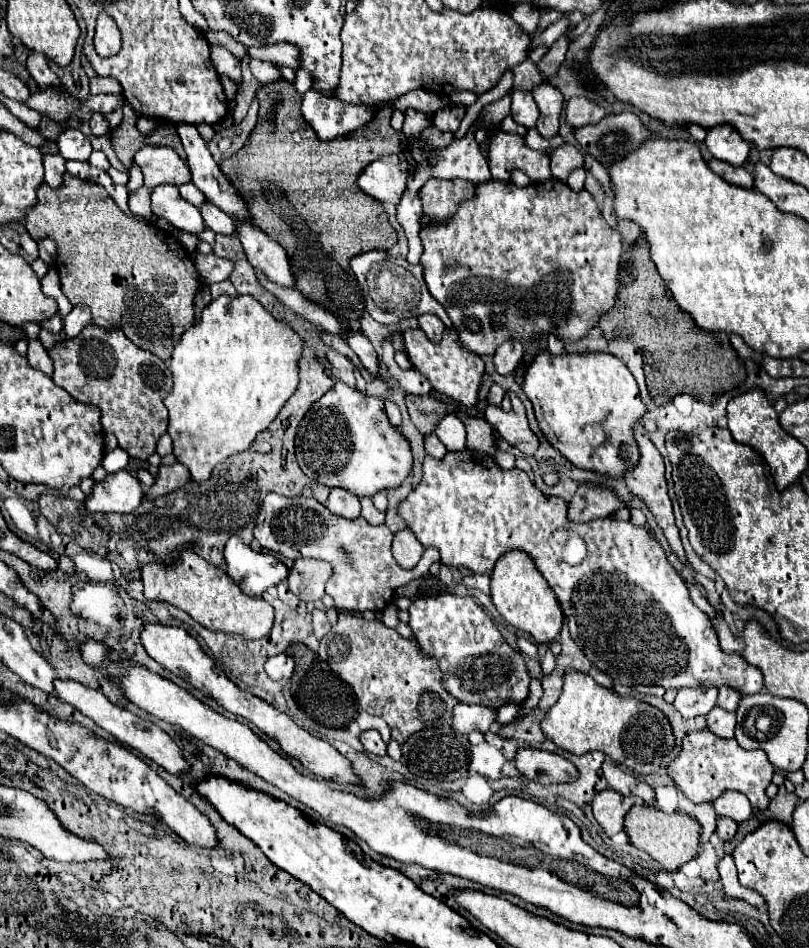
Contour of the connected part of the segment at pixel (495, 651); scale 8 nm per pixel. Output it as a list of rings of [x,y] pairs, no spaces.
[[[441,594],[431,598],[417,598],[409,608],[409,626],[415,632],[425,654],[441,662],[445,690],[465,704],[481,704],[501,708],[509,702],[523,702],[529,696],[531,674],[527,664],[515,648],[511,648],[493,620],[469,596]]]

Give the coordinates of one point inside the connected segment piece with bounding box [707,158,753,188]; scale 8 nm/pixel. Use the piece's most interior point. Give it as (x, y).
(739, 176)

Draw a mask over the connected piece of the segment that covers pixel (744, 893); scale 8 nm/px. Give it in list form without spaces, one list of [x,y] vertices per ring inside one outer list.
[[[725,856],[719,860],[717,864],[719,868],[719,874],[721,874],[721,884],[723,884],[723,890],[727,892],[727,896],[731,898],[739,898],[739,900],[745,900],[749,904],[753,904],[755,908],[761,908],[765,904],[765,900],[755,892],[755,890],[749,890],[745,886],[741,886],[739,878],[737,878],[737,868],[735,868],[735,862],[731,856]]]

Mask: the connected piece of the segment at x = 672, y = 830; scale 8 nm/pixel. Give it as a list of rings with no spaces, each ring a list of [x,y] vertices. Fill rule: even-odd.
[[[639,804],[629,810],[629,814],[625,818],[625,832],[635,848],[645,850],[653,860],[657,860],[665,870],[671,872],[671,870],[681,868],[685,862],[689,862],[697,856],[701,826],[695,818],[691,818],[687,814],[679,814],[679,812],[667,814],[653,806]]]

